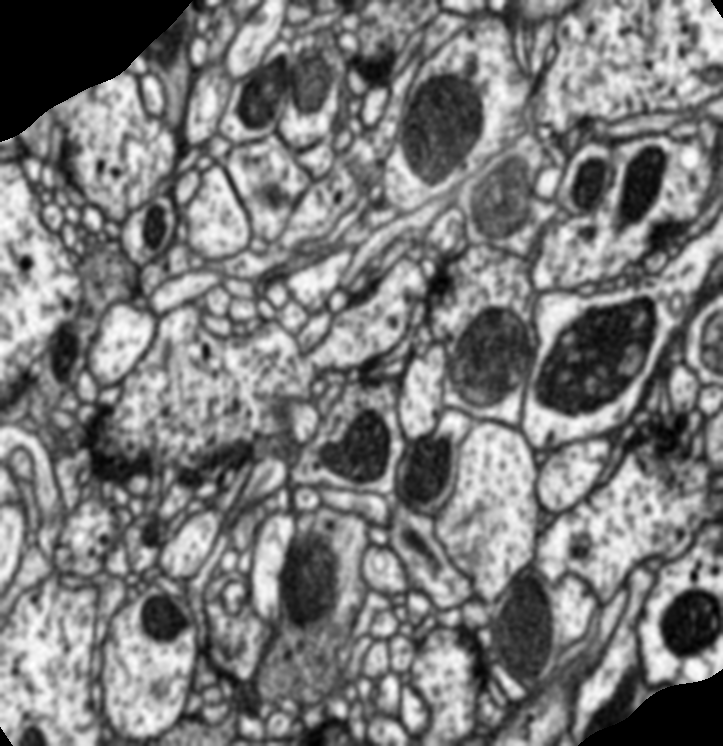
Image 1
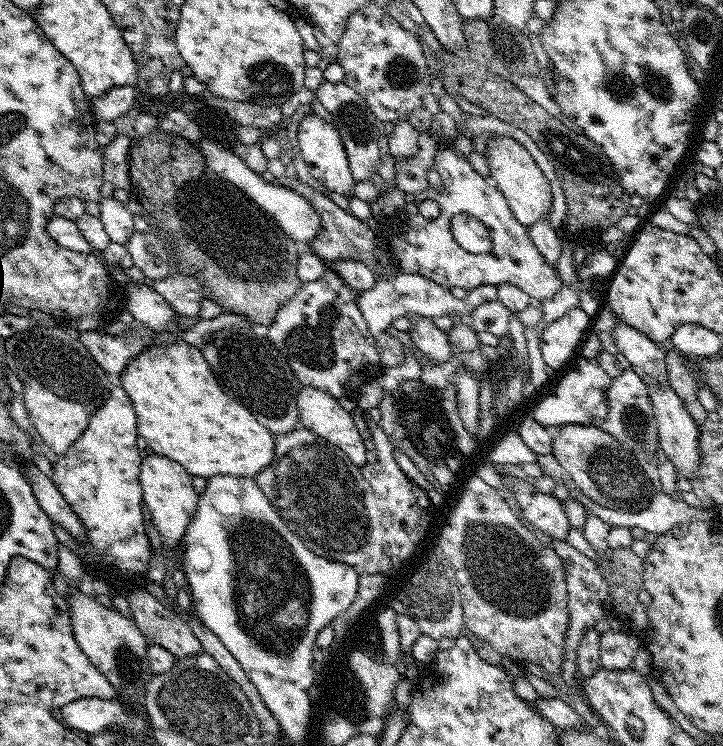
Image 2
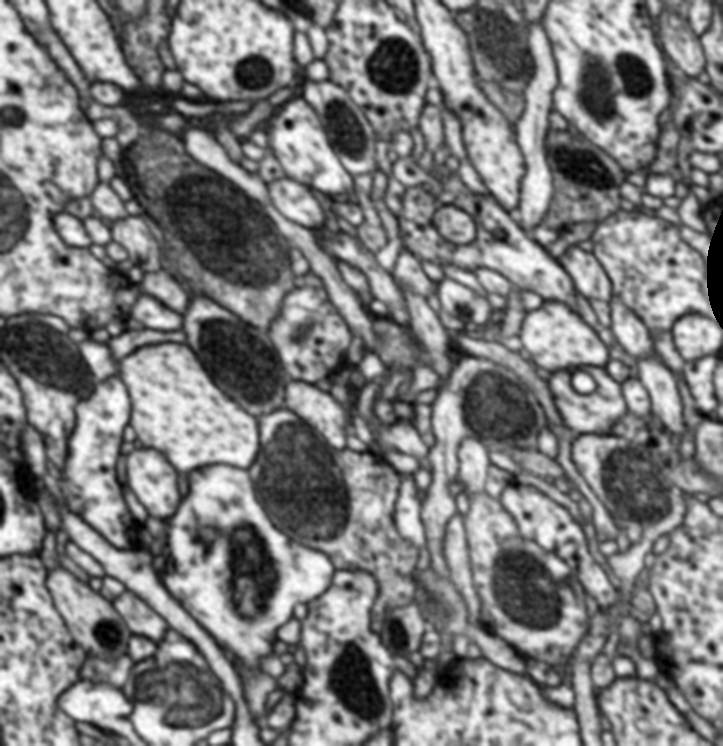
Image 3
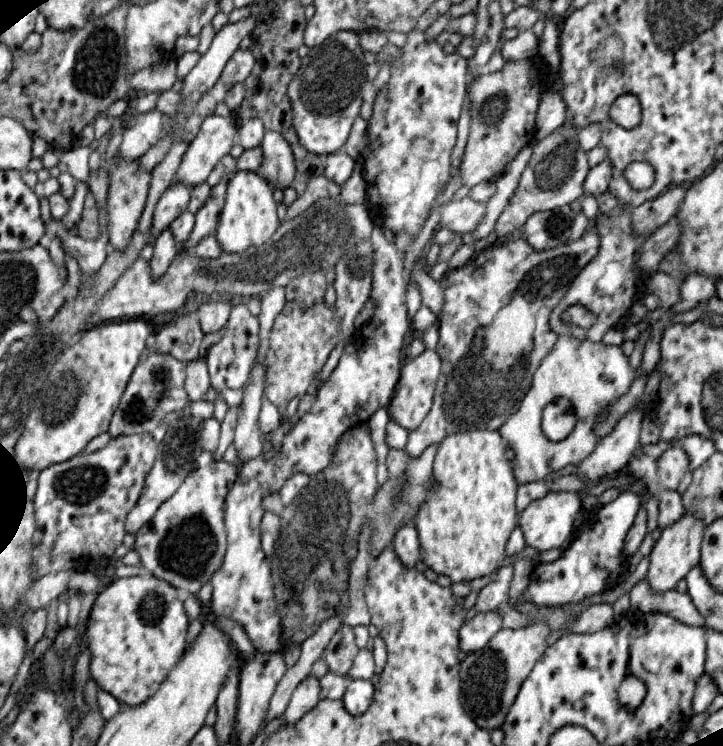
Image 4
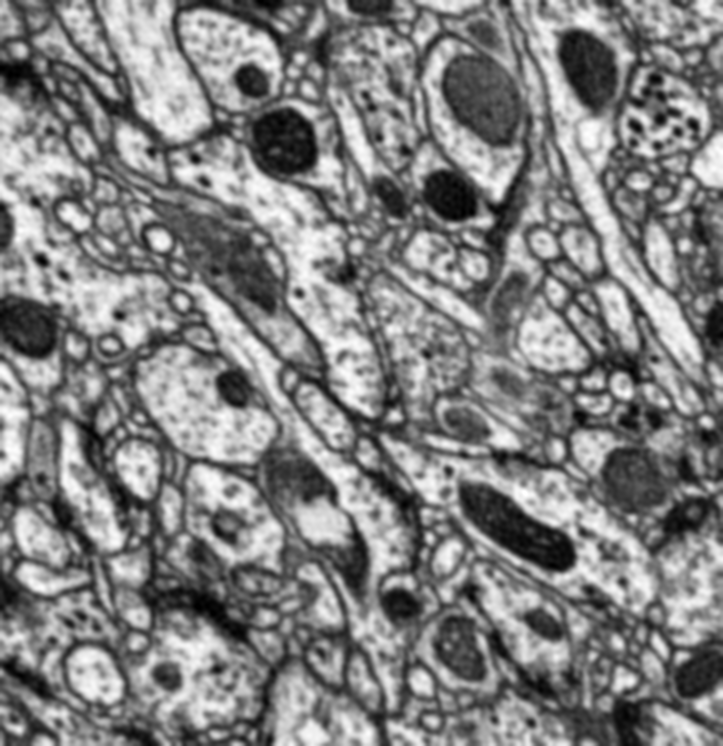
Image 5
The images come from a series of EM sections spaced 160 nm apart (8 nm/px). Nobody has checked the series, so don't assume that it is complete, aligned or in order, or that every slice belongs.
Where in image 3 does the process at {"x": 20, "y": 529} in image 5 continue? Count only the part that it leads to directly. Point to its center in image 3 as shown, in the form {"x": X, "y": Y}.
{"x": 95, "y": 624}

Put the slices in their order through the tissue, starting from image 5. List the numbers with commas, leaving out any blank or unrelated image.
5, 4, 3, 2, 1

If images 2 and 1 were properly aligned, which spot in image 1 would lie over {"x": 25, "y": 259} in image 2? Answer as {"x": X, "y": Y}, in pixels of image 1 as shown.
{"x": 450, "y": 723}

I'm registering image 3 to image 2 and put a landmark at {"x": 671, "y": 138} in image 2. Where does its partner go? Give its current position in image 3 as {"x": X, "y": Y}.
{"x": 651, "y": 126}

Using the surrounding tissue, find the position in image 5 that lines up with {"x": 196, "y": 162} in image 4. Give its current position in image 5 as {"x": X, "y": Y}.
{"x": 625, "y": 323}

